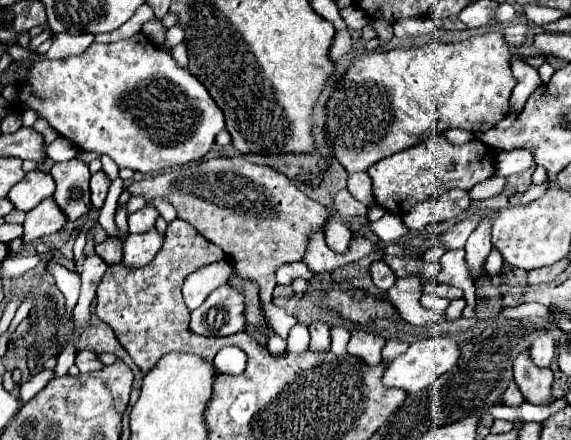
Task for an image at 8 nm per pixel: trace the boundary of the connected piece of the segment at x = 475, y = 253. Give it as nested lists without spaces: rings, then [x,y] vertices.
[[[490,219],[482,221],[466,241],[466,261],[468,261],[468,267],[470,267],[472,279],[478,277],[478,273],[482,271],[484,261],[486,261],[490,249],[492,249],[490,225],[492,225]]]

